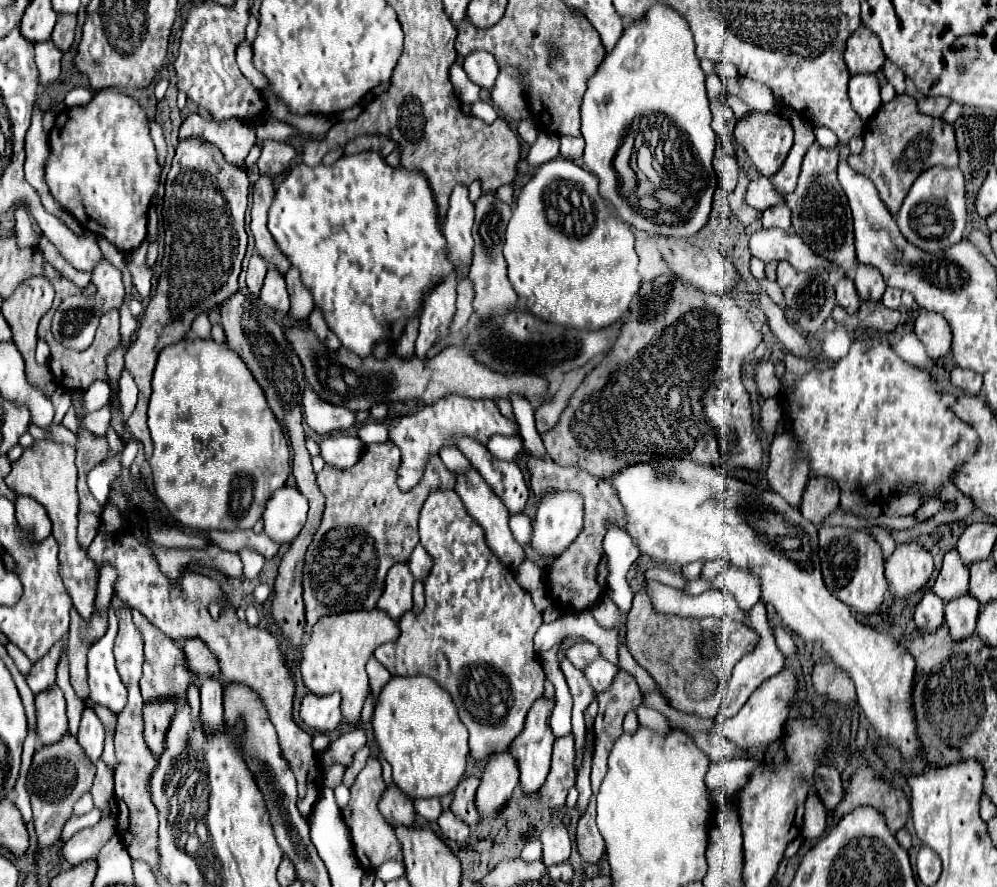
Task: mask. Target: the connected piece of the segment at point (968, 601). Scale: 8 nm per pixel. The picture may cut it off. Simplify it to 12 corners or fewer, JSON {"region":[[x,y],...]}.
{"region":[[969,594],[945,604],[945,624],[961,642],[975,634],[979,602]]}

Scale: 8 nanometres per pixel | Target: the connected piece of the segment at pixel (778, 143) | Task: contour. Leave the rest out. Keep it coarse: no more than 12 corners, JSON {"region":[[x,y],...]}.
{"region":[[779,114],[737,120],[735,140],[763,176],[773,176],[793,146]]}

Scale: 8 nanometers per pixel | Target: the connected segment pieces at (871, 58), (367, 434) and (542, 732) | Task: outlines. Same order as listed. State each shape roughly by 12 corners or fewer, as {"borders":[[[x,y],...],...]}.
{"borders":[[[861,26],[847,40],[851,74],[873,74],[885,62],[881,44]],[[367,422],[357,430],[363,444],[385,442],[387,422]],[[537,700],[511,754],[525,794],[545,784],[551,768],[551,700]]]}

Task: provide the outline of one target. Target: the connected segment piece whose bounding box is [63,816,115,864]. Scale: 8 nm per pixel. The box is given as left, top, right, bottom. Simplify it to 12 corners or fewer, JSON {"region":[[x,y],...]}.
{"region":[[115,816],[79,830],[65,846],[69,864],[95,860],[115,836]]}

